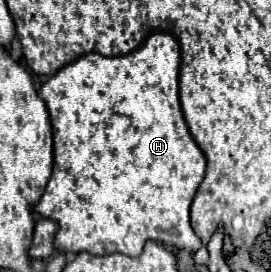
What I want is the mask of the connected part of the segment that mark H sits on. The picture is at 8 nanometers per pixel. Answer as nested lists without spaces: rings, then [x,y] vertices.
[[[162,30],[162,32],[152,32],[142,44],[140,48],[136,48],[130,54],[122,54],[122,56],[102,56],[98,52],[90,52],[80,56],[78,60],[70,62],[68,66],[60,68],[38,92],[38,96],[46,102],[48,114],[50,116],[50,124],[54,130],[54,170],[52,176],[46,184],[46,190],[38,202],[38,206],[34,206],[34,210],[50,220],[56,220],[60,230],[56,234],[56,250],[60,252],[90,252],[96,256],[106,256],[106,254],[126,254],[126,256],[140,256],[146,240],[154,240],[154,242],[162,242],[162,244],[172,244],[176,248],[186,248],[190,252],[196,252],[198,248],[202,248],[202,240],[194,234],[192,226],[190,226],[190,218],[188,218],[188,208],[192,204],[192,198],[204,178],[204,170],[206,170],[206,156],[200,150],[200,146],[194,142],[186,120],[182,116],[182,108],[180,108],[180,100],[176,100],[176,92],[178,92],[178,78],[176,78],[176,68],[180,68],[180,44],[176,40],[176,36],[172,36],[170,32]]]

